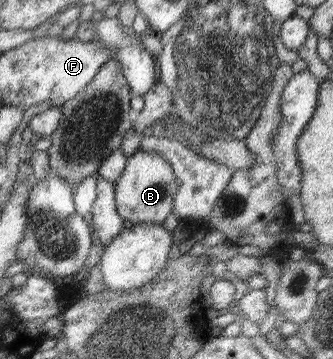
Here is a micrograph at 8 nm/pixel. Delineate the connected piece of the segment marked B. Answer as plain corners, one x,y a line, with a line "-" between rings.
136,151
127,158
122,177
114,183
117,212
134,223
156,223
163,225
164,220
173,212
172,202
178,190
176,177
170,161
156,151

